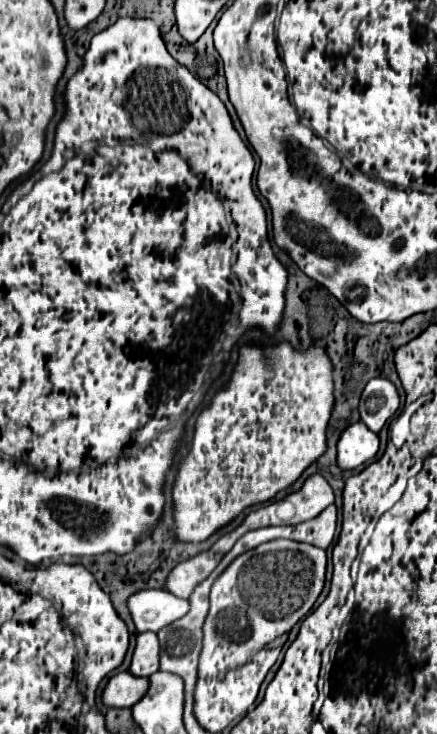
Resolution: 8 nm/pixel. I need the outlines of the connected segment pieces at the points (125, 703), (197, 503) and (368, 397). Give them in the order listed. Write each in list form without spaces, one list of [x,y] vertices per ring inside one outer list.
[[[120,672],[112,676],[102,690],[102,704],[108,708],[130,708],[144,696],[148,688],[146,678],[136,678],[128,672]]]
[[[286,344],[260,350],[244,346],[230,384],[198,416],[188,456],[182,460],[174,486],[174,534],[178,540],[202,542],[234,520],[244,508],[266,502],[288,488],[326,450],[326,424],[334,404],[332,364],[322,348],[292,352]]]
[[[372,378],[368,380],[362,396],[360,396],[360,420],[372,430],[380,432],[386,420],[396,412],[400,406],[400,396],[394,384],[386,378]]]

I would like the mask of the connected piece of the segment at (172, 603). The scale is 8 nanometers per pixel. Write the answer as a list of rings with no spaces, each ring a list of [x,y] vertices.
[[[138,590],[126,602],[134,626],[138,632],[158,632],[170,622],[178,620],[188,612],[188,600],[176,598],[164,590]]]

